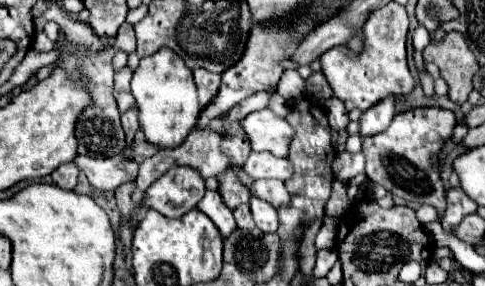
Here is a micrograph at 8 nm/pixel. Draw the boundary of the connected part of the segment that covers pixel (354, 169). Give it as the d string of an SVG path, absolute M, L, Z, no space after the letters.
M337 153L335 161L333 161L333 175L335 179L347 183L349 179L353 179L355 175L359 175L365 167L365 157L361 153Z

